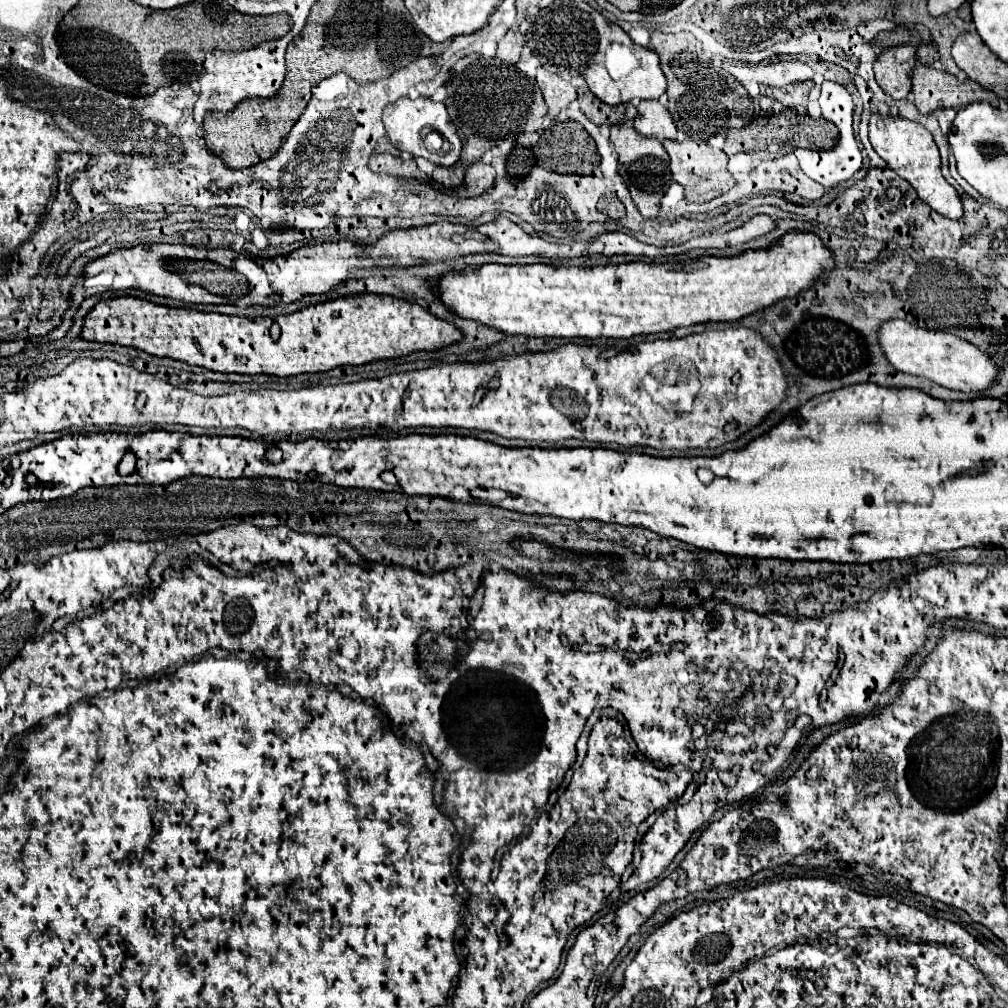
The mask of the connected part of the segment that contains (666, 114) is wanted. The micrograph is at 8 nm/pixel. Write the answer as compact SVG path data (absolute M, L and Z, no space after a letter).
M640 101L638 115L634 117L634 129L644 137L676 139L676 125L670 111L658 101Z

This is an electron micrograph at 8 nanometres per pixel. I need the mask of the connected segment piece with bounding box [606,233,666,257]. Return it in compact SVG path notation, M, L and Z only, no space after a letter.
M610 233L608 237L610 237L610 245L606 245L606 249L610 247L610 255L648 255L648 257L666 255L664 249L640 243L638 239L624 233Z

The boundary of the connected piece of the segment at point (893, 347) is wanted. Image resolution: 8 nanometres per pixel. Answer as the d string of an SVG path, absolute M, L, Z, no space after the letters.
M894 319L886 321L880 329L880 345L888 357L888 361L902 373L926 377L942 387L956 391L986 391L996 385L1000 369L992 363L988 355L984 355L978 347L972 347L966 339L946 333L946 331L928 331L920 329L912 323Z

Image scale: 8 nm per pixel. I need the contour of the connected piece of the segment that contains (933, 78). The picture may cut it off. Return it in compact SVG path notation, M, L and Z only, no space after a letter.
M918 65L912 75L912 93L914 93L914 103L920 113L928 115L940 107L952 107L960 109L966 107L968 103L974 101L988 101L990 105L998 107L998 97L978 85L972 79L960 81L958 77L938 71L934 67Z

